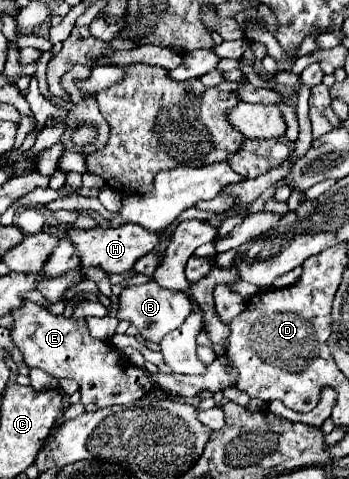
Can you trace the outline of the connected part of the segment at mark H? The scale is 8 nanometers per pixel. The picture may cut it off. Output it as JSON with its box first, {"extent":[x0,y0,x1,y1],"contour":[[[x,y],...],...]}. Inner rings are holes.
{"extent":[65,225,159,273],"contour":[[[121,225],[117,229],[69,229],[65,235],[77,245],[77,253],[83,267],[97,265],[107,273],[127,273],[133,269],[135,261],[145,253],[153,251],[159,243],[159,233],[141,229],[141,225]]]}

